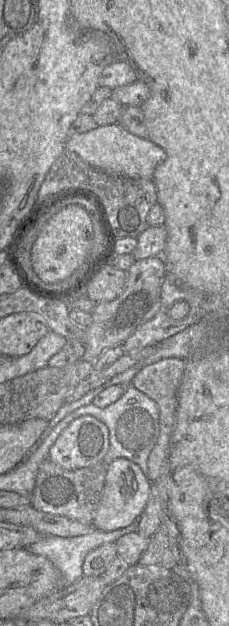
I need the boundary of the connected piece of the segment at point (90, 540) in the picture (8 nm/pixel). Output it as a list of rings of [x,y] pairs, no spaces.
[[[138,517],[131,525],[126,528],[114,531],[101,531],[94,528],[90,533],[76,537],[60,537],[55,535],[45,535],[39,542],[33,543],[24,549],[29,552],[44,556],[49,559],[54,566],[60,571],[64,586],[71,585],[83,577],[83,563],[86,555],[95,548],[105,543],[116,543],[123,535],[134,532],[138,529],[140,517]]]

